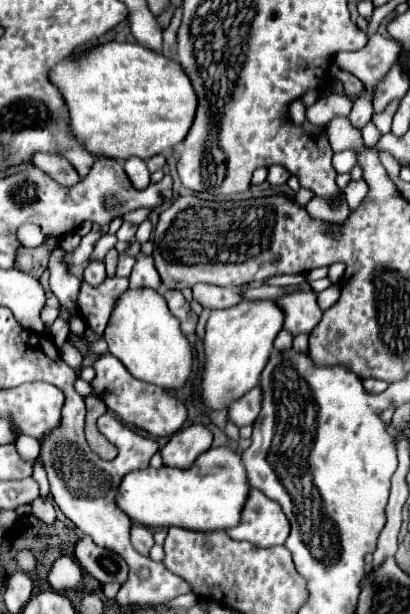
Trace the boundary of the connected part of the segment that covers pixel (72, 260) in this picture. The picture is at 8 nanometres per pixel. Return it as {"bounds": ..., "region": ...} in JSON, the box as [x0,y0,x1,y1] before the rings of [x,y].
{"bounds":[65,229,103,265],"region":[[[97,229],[97,231],[91,231],[89,235],[85,235],[85,237],[81,239],[81,245],[79,245],[73,253],[67,253],[67,255],[65,255],[65,263],[67,263],[67,265],[87,263],[89,257],[91,257],[91,253],[93,253],[93,247],[95,247],[95,243],[99,241],[101,235],[103,235],[103,233],[101,233],[99,229]]]}

